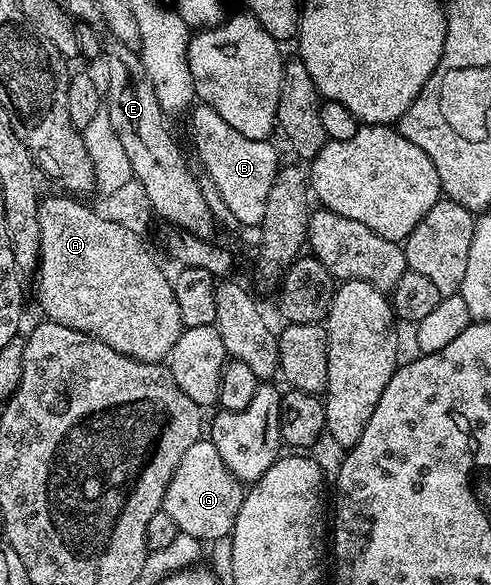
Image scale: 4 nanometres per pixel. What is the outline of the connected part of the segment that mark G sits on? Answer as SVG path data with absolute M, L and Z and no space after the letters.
M201 439L191 442L185 448L184 458L180 466L174 471L170 483L166 487L166 495L162 511L174 519L177 530L191 537L196 537L202 543L208 541L220 541L231 534L234 523L237 521L236 516L244 502L245 486L235 477L222 461L222 455L218 455L218 447L210 439Z

